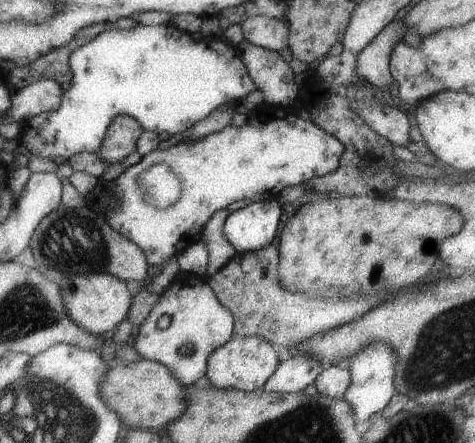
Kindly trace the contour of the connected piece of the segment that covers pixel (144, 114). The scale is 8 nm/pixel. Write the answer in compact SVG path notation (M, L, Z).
M170 21L154 25L136 24L128 31L102 31L92 41L78 47L68 61L68 67L72 71L72 86L61 93L58 109L47 117L34 117L20 123L18 141L30 155L61 157L67 160L82 151L97 152L109 123L118 114L133 117L143 130L156 132L157 135L168 133L170 137L186 131L197 121L204 119L213 109L220 107L220 104L238 106L253 89L257 89L242 59L226 41L211 37L197 37L192 40L188 33L172 27Z

